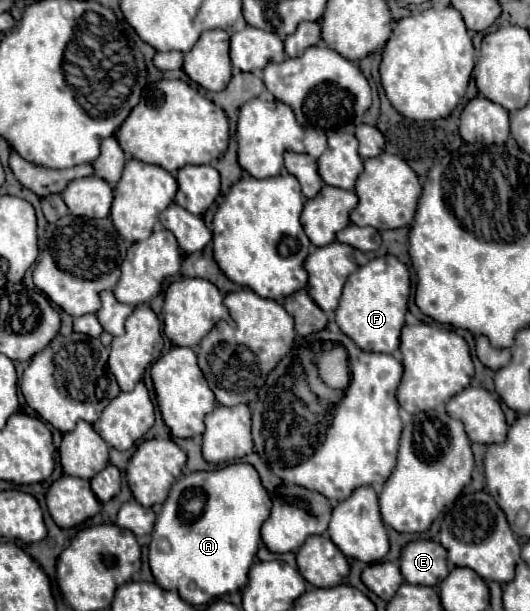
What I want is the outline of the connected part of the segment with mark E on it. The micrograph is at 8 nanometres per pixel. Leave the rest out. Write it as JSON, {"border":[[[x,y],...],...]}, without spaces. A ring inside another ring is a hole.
{"border":[[[414,540],[402,550],[400,572],[408,584],[436,588],[448,574],[446,550],[432,540]]]}

